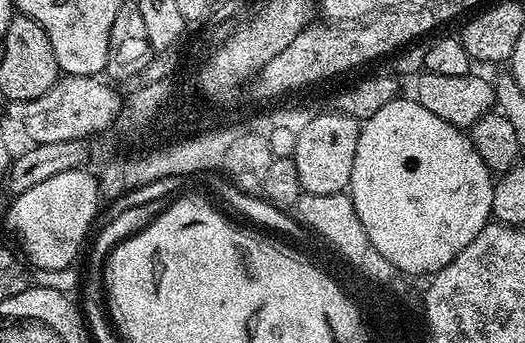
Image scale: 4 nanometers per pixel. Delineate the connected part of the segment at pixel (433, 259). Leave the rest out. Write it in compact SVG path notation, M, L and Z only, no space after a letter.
M398 99L387 103L387 107L379 107L375 115L371 115L363 122L355 155L355 167L351 171L347 192L355 203L359 223L363 223L363 231L367 231L367 239L375 251L379 251L380 255L389 259L394 267L403 272L432 275L447 267L447 263L451 263L451 259L455 259L455 255L459 255L459 251L463 251L463 247L467 247L467 243L471 243L471 239L475 239L475 235L479 235L479 231L483 231L483 227L489 224L493 217L494 184L494 174L490 173L487 163L479 159L479 151L475 151L472 140L462 130L439 119L439 115L431 115L431 111L427 111L427 107L423 107L415 99L409 101Z

